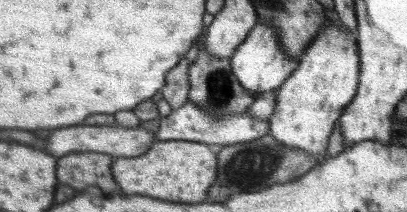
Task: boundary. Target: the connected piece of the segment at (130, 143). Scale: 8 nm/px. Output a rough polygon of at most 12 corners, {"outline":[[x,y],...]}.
{"outline":[[70,126],[48,138],[52,156],[104,152],[140,156],[154,144],[144,128]]}

